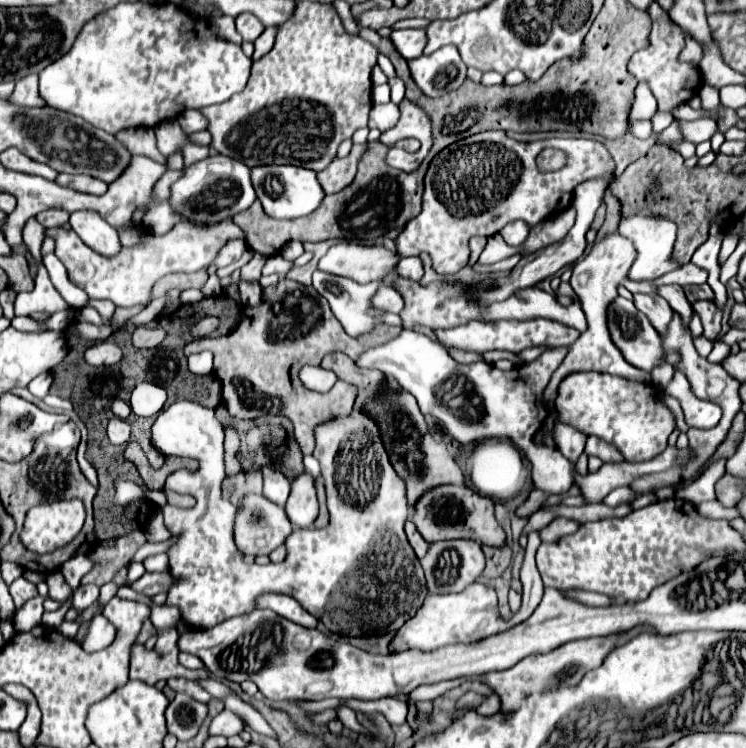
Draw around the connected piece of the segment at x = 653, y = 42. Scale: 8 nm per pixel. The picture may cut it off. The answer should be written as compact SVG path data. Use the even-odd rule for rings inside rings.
M656 2L650 4L648 14L652 18L652 32L650 32L650 46L646 50L638 50L630 60L630 72L638 80L646 80L658 100L658 108L670 112L674 106L684 104L688 98L696 94L698 84L702 86L702 76L696 76L696 68L678 62L678 54L684 48L684 32L678 24L674 24L666 10L662 10ZM692 84L692 90L686 90Z

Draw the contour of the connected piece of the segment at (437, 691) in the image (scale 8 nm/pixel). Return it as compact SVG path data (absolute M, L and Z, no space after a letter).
M457 678L453 680L442 681L436 684L422 685L414 689L408 695L409 711L407 715L407 722L412 727L412 730L416 732L418 729L417 723L414 718L415 713L417 712L417 708L415 705L417 701L428 701L428 700L432 701L434 698L437 698L438 696L442 695L448 689L451 689L451 687L456 687L459 684L462 684L462 682L466 682L466 680L474 680L474 678Z

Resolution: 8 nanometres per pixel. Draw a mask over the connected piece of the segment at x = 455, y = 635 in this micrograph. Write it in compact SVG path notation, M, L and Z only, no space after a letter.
M474 582L458 594L430 594L422 608L396 632L390 642L390 652L402 652L408 648L418 648L424 652L458 644L458 642L478 642L484 636L492 636L508 630L508 622L502 620L498 612L498 598L494 588Z

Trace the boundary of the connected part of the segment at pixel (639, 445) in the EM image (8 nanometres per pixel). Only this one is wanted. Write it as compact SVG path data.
M577 372L566 376L566 380L560 382L556 410L560 422L570 424L586 436L594 434L614 444L628 462L644 462L658 456L676 428L676 418L660 400L658 386L604 372Z

